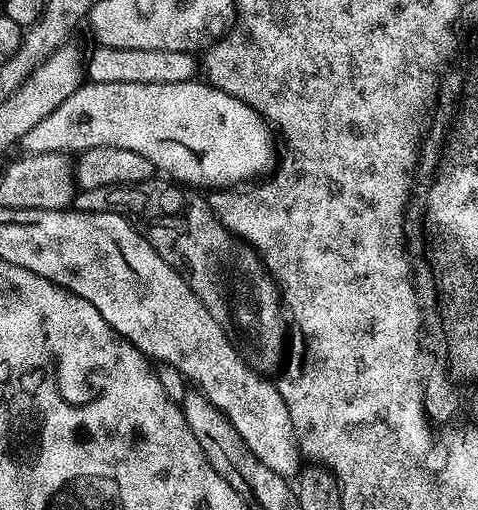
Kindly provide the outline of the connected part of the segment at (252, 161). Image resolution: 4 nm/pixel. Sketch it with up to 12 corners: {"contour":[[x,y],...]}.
{"contour":[[206,81],[84,82],[29,155],[129,149],[180,185],[239,185],[273,132]]}

